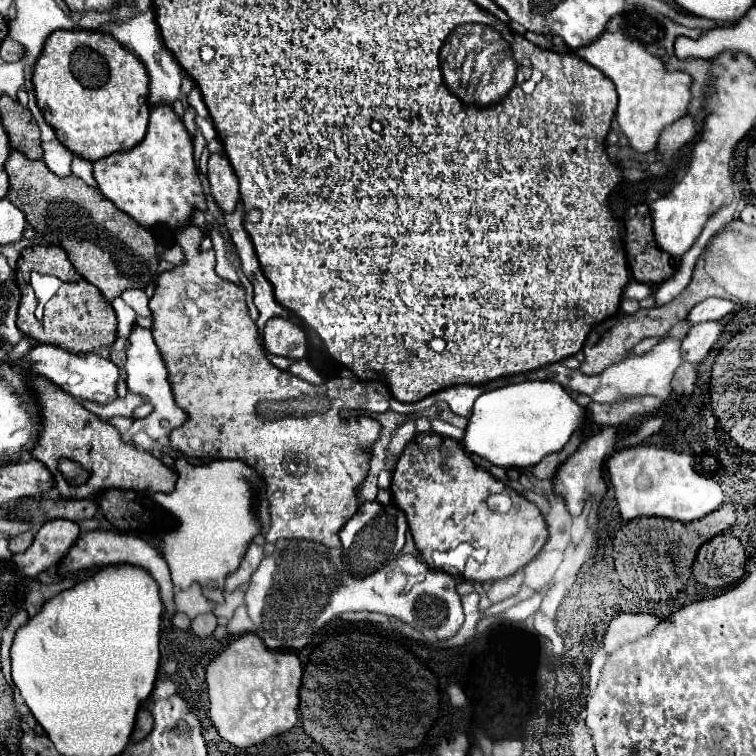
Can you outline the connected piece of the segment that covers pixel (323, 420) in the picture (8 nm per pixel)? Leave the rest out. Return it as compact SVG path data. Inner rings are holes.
M189 223L185 227L179 228L176 231L176 242L179 244L185 252L185 259L182 265L174 267L172 271L166 271L160 275L158 279L158 285L156 285L156 293L154 297L150 299L150 309L152 309L152 317L154 317L154 327L152 327L152 335L156 339L156 345L160 349L160 355L166 363L166 369L168 369L168 379L172 383L172 393L174 393L174 401L180 403L180 409L184 409L188 413L188 421L178 427L176 431L172 431L170 435L170 443L172 447L180 449L182 453L186 453L188 457L208 457L208 459L240 459L244 463L248 463L264 481L266 481L266 487L264 487L264 493L268 497L268 503L270 503L270 517L272 517L272 527L270 531L266 533L266 541L268 543L276 543L278 539L306 539L306 541L314 541L314 543L326 543L328 547L340 547L340 539L338 539L338 531L346 525L346 519L350 519L350 515L354 511L358 511L358 493L356 489L362 485L362 481L366 479L368 475L368 459L366 457L366 445L374 445L380 437L380 429L382 425L372 419L372 417L358 417L358 419L350 419L350 421L342 421L338 411L344 411L344 409L364 409L364 411L372 411L372 413L382 413L382 411L388 411L388 401L390 401L390 391L386 387L386 383L382 381L358 381L358 379L346 379L346 377L338 377L338 379L332 379L328 381L326 385L312 385L312 383L306 383L302 379L296 379L294 375L286 373L286 371L278 371L278 369L272 369L270 371L270 361L264 353L264 347L260 343L260 337L258 337L258 331L256 331L256 323L248 317L248 309L246 309L246 291L242 291L242 285L236 285L236 283L230 283L228 279L222 279L216 275L214 271L214 265L216 265L216 255L214 255L214 249L210 251L201 251L200 244L204 238L204 235L199 227L192 223ZM188 285L194 285L196 291L194 293L188 293ZM328 393L328 405L332 405L334 409L330 407L322 407L324 405L324 397Z

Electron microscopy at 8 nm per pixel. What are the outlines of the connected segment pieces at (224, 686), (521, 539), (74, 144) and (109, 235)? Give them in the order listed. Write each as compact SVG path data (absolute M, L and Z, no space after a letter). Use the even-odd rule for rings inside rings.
M246 633L232 641L206 669L210 719L220 737L234 747L258 745L296 725L300 681L302 663L294 653L270 651L258 635Z
M418 433L406 447L394 469L394 503L406 513L418 551L430 561L434 549L452 549L466 541L474 549L486 549L486 561L478 565L478 575L470 581L496 581L514 575L548 541L548 527L534 503L510 489L512 507L508 513L490 511L484 501L494 493L506 493L506 485L476 467L456 439L438 433Z
M88 29L54 31L48 37L34 65L32 83L34 83L36 103L46 123L54 129L58 141L82 159L98 161L102 157L108 157L110 153L128 151L134 145L138 145L146 135L146 125L150 115L148 75L142 63L138 63L136 55L126 51L126 47L122 47L108 33L88 31Z
M20 151L10 153L4 169L10 177L8 199L26 215L38 241L64 247L76 271L98 287L106 301L120 297L126 289L146 289L150 285L158 273L158 255L156 239L146 227L138 225L76 175L58 177L44 161L26 159Z

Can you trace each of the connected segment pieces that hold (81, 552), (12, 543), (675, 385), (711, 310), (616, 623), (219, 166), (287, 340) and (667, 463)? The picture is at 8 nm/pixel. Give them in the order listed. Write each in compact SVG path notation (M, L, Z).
M90 531L78 537L78 541L74 543L74 547L68 551L68 555L64 557L66 561L62 561L62 569L66 571L80 571L80 569L90 569L90 567L106 567L106 565L136 565L146 569L158 583L160 593L162 593L162 601L166 605L166 623L168 617L174 613L174 605L172 605L172 581L170 581L170 569L168 563L162 559L160 551L154 549L150 543L146 543L144 539L140 539L138 535L120 535L120 533L110 533L110 531Z
M30 531L11 538L9 541L10 553L22 553L22 551L26 551L32 545L32 539L34 539L34 535Z
M684 361L672 379L672 389L678 395L690 395L696 388L696 368L692 363Z
M710 297L702 303L698 303L690 313L688 313L688 321L692 325L702 323L702 321L714 321L714 319L724 319L726 315L730 315L734 311L734 303L728 299L718 299L718 297Z
M622 613L610 621L606 627L602 647L606 653L616 651L624 643L636 641L644 635L648 635L656 625L660 623L658 615L646 615L646 613Z
M218 153L210 155L208 181L210 181L210 193L216 205L224 213L232 213L240 199L240 193L238 193L238 177L226 155L218 155Z
M274 317L264 327L264 347L274 355L302 359L306 355L306 335L292 321Z
M639 444L615 451L607 459L606 468L609 482L616 493L618 509L624 519L646 515L690 523L716 511L724 503L724 493L720 485L708 473L698 473L694 469L694 459L686 453Z

